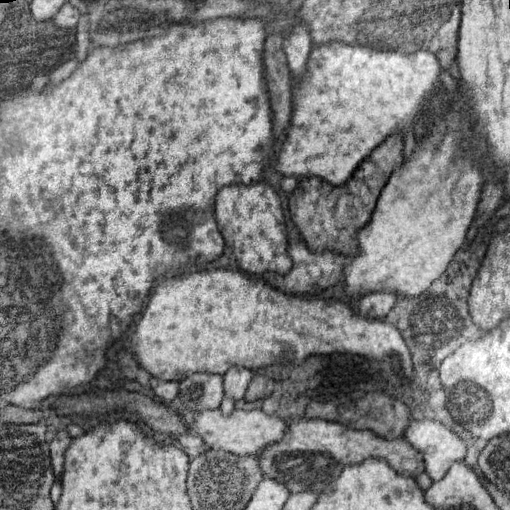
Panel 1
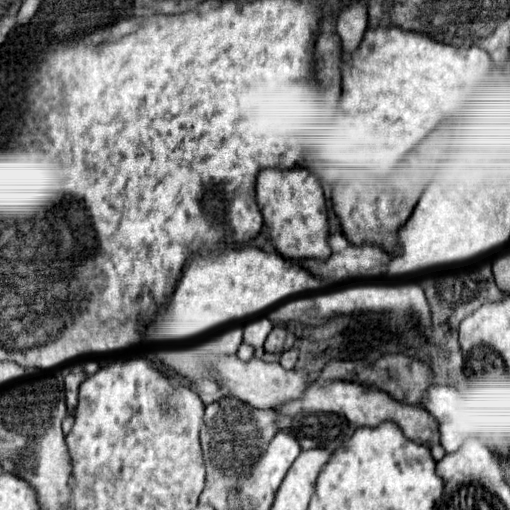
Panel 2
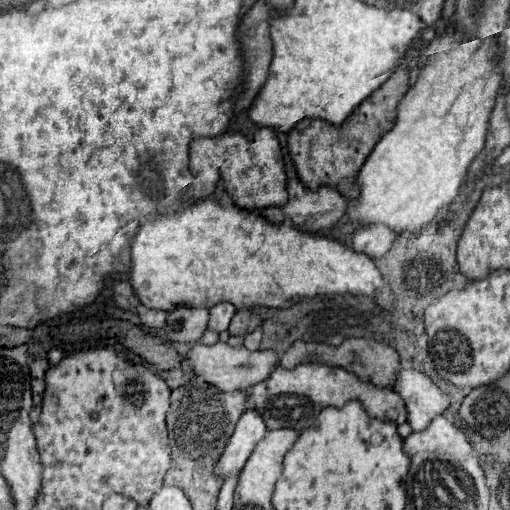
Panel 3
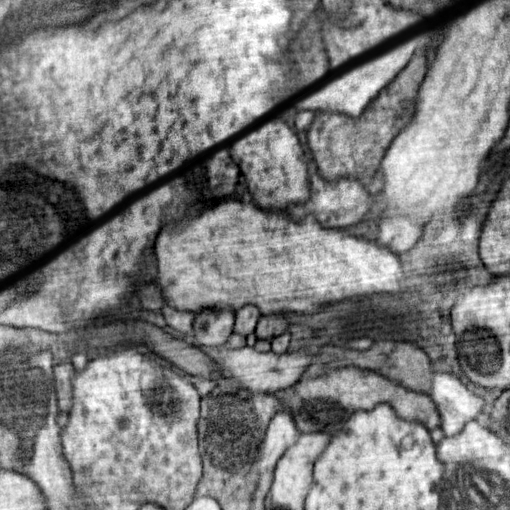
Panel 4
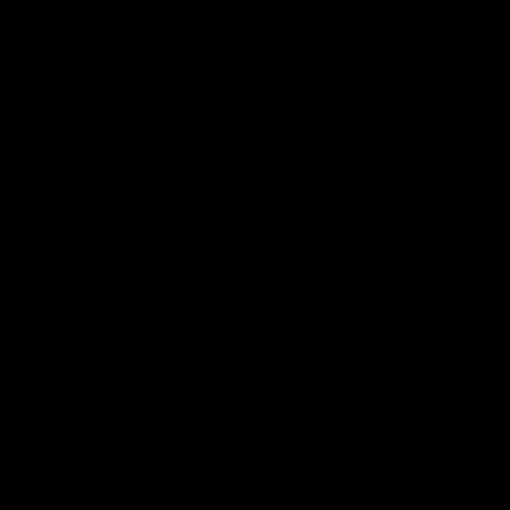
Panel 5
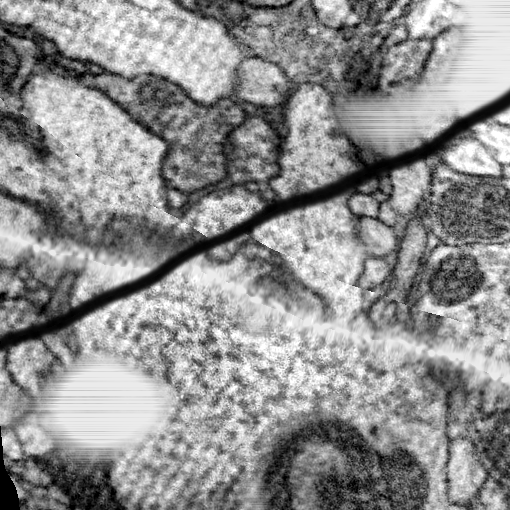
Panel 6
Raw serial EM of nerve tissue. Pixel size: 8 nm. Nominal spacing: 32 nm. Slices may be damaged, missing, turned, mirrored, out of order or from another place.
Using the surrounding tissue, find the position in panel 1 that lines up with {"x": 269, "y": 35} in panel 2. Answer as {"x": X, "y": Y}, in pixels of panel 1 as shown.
{"x": 214, "y": 58}

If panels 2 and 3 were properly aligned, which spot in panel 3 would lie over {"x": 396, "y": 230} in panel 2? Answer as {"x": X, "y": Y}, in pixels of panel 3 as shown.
{"x": 351, "y": 175}

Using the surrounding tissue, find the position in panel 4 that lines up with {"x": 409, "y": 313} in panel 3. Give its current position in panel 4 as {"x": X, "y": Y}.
{"x": 436, "y": 313}

